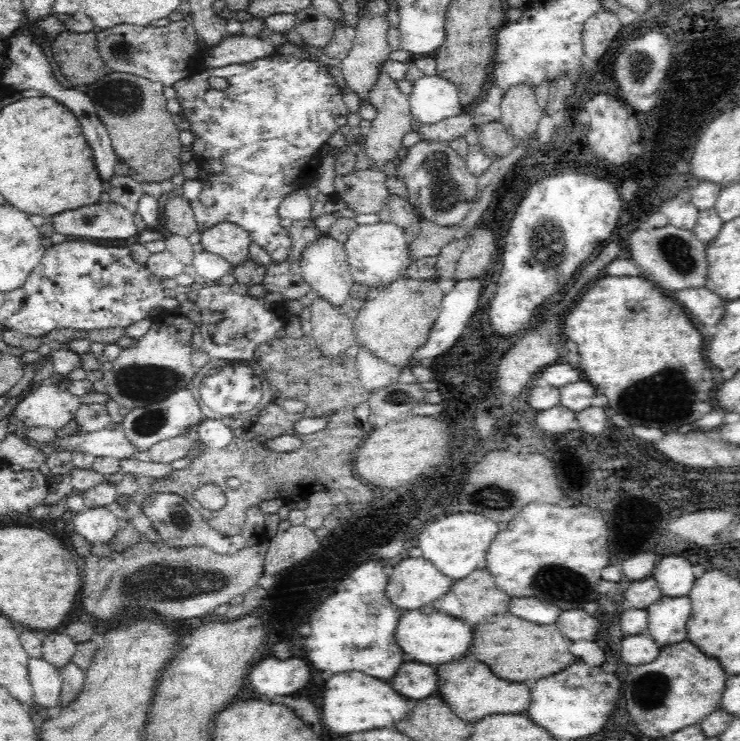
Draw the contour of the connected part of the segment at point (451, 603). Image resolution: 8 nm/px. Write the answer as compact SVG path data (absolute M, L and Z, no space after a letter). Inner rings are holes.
M476 568L466 578L456 580L450 586L450 590L443 597L432 602L436 610L454 618L464 618L464 622L468 624L484 624L484 622L492 622L492 618L496 618L496 614L506 614L508 606L510 606L510 596L504 594L498 586L489 570Z

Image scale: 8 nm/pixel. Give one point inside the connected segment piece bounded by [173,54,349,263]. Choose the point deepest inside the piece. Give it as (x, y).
(256, 141)

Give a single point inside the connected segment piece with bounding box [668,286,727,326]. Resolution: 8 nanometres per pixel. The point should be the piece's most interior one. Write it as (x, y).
(708, 308)

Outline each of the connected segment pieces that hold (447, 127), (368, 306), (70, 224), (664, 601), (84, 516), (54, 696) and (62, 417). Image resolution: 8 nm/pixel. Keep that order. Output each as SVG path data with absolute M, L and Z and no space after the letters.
M471 113L445 118L437 124L420 125L417 132L422 141L450 142L459 137L466 137L467 132L475 125Z
M399 279L377 289L364 301L354 323L356 344L367 348L389 365L406 366L430 334L441 310L444 292L436 281Z
M106 199L78 210L66 210L48 220L53 221L54 232L69 238L128 240L139 234L133 213Z
M689 596L660 598L660 601L650 604L646 611L648 611L646 633L658 646L688 641L687 626L684 624L687 624L691 615Z
M106 506L86 508L72 513L74 533L84 536L91 546L108 544L121 530L118 517Z
M42 657L28 659L28 674L34 689L34 700L38 706L56 708L60 704L62 675L60 669Z
M44 384L31 390L12 411L28 428L47 426L56 431L74 419L80 405L80 397L67 388Z

